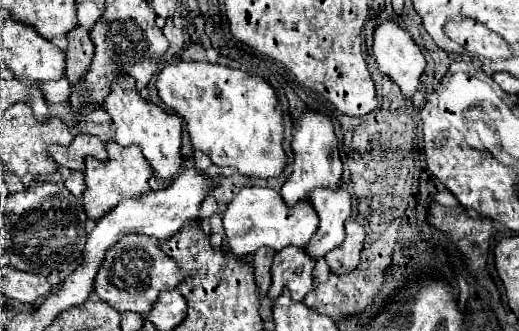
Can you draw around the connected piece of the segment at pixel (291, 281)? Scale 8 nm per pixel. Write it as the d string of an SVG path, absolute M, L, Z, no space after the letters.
M288 246L288 250L280 250L272 262L272 284L268 290L268 298L276 300L282 294L282 286L286 286L292 294L292 300L300 302L312 290L312 258L304 254L304 250L296 250L296 246Z

